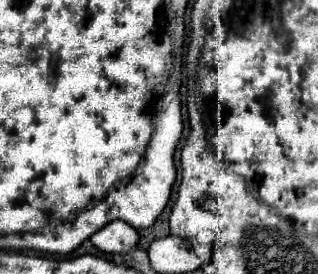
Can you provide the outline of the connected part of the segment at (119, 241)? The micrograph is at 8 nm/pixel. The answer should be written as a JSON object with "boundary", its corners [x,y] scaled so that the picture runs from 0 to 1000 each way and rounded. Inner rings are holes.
{"boundary":[[[346,807],[283,865],[289,894],[327,923],[403,923],[434,887],[434,850],[390,807]]]}

